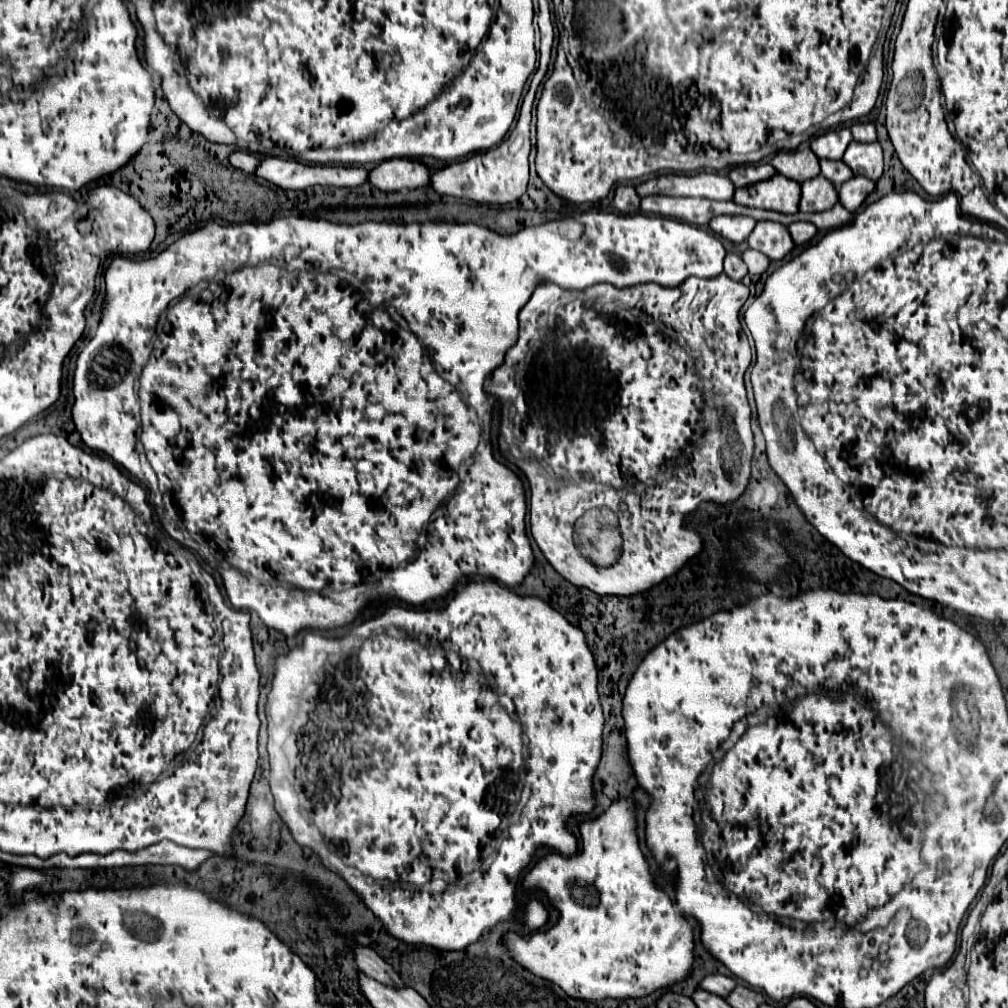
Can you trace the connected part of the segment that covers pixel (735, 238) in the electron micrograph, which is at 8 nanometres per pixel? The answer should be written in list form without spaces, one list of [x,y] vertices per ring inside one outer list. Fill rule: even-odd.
[[[717,216],[709,222],[709,228],[715,234],[739,244],[747,240],[749,232],[755,228],[755,220],[749,216]]]

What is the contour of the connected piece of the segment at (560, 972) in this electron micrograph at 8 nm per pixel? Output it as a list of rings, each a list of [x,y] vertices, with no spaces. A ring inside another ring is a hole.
[[[617,800],[613,802],[597,820],[587,820],[581,824],[581,854],[579,856],[569,856],[563,858],[557,852],[549,852],[545,858],[541,858],[525,876],[523,886],[525,888],[541,888],[547,892],[551,904],[559,910],[559,922],[547,930],[539,930],[533,932],[529,936],[521,936],[519,932],[511,932],[509,936],[509,954],[511,958],[515,958],[519,964],[523,964],[523,968],[531,970],[531,974],[551,980],[555,984],[559,984],[569,996],[573,998],[583,998],[583,1000],[603,1000],[603,996],[607,998],[641,998],[647,996],[663,986],[671,986],[683,978],[689,976],[691,966],[693,966],[693,934],[691,934],[691,926],[685,920],[685,916],[681,916],[675,908],[675,904],[671,902],[671,898],[653,884],[653,876],[649,874],[649,864],[643,858],[643,852],[639,850],[639,842],[637,842],[637,832],[635,832],[637,824],[635,824],[635,814],[633,814],[633,800]]]

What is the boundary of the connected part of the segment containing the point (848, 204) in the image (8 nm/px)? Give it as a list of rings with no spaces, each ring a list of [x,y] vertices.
[[[853,176],[851,180],[843,182],[837,190],[839,194],[839,204],[843,208],[847,208],[849,212],[855,212],[863,200],[871,194],[871,190],[875,188],[873,180],[865,180],[865,176]]]

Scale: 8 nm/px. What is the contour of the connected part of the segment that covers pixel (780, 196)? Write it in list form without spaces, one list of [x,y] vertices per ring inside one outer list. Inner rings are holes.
[[[775,174],[769,180],[737,188],[733,194],[733,202],[749,208],[775,210],[781,214],[795,214],[799,208],[801,186],[781,174]]]

